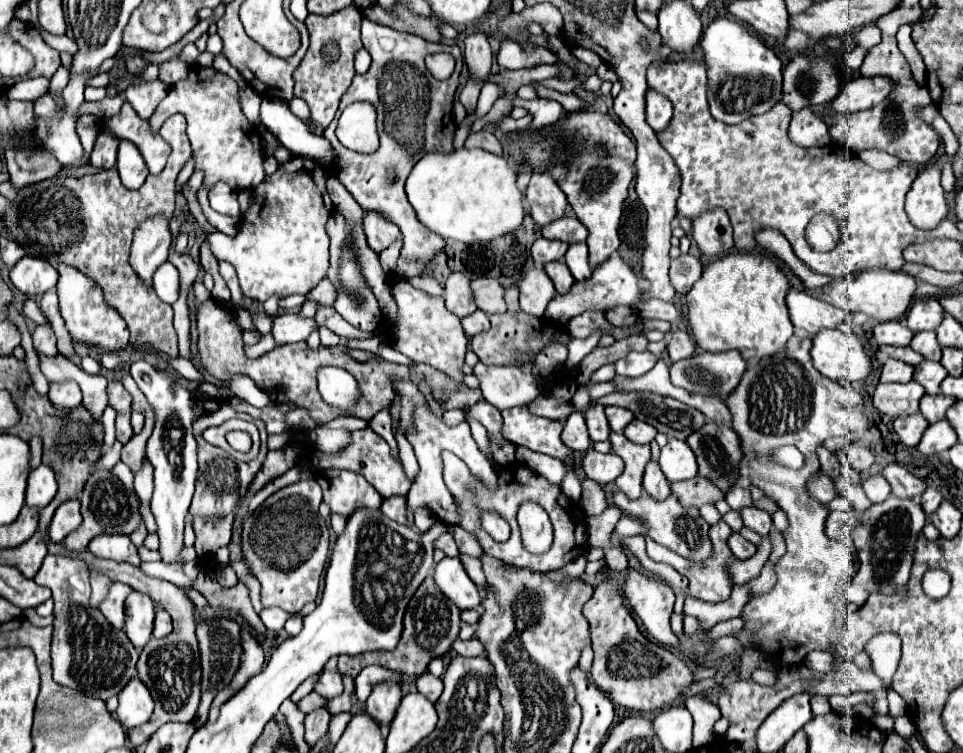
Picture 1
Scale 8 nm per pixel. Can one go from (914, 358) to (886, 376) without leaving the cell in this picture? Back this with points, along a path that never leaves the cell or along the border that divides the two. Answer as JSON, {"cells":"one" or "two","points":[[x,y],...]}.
{"cells":"two","points":[[885,358],[900,360],[901,362],[906,362],[907,364],[910,364],[912,367],[914,367]]}

